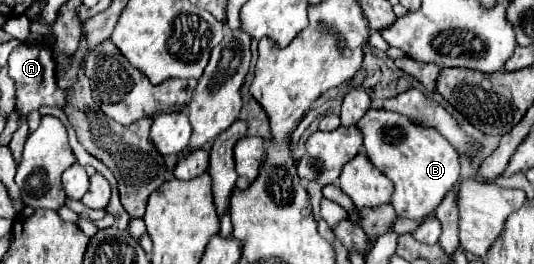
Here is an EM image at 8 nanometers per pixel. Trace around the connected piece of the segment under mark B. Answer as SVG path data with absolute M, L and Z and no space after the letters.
M373 108L357 122L357 128L365 136L365 154L395 186L391 204L397 216L411 220L427 216L441 204L453 184L459 182L461 154L457 154L457 150L453 150L437 130L411 122L401 114Z

